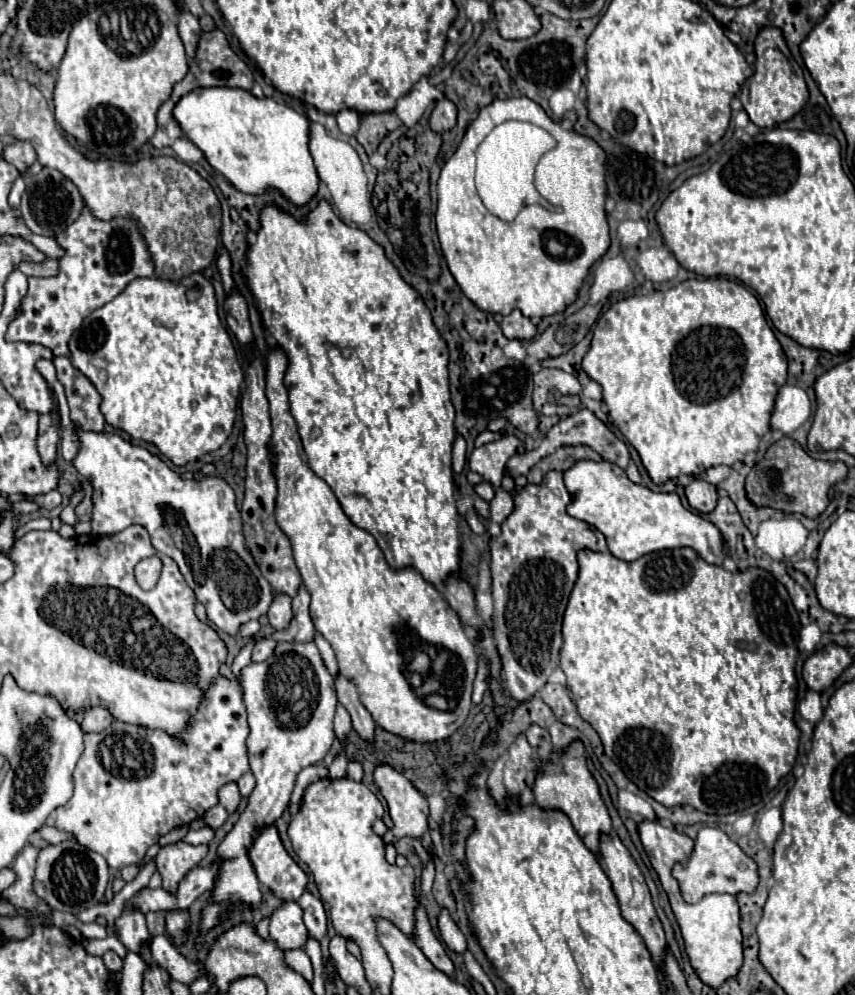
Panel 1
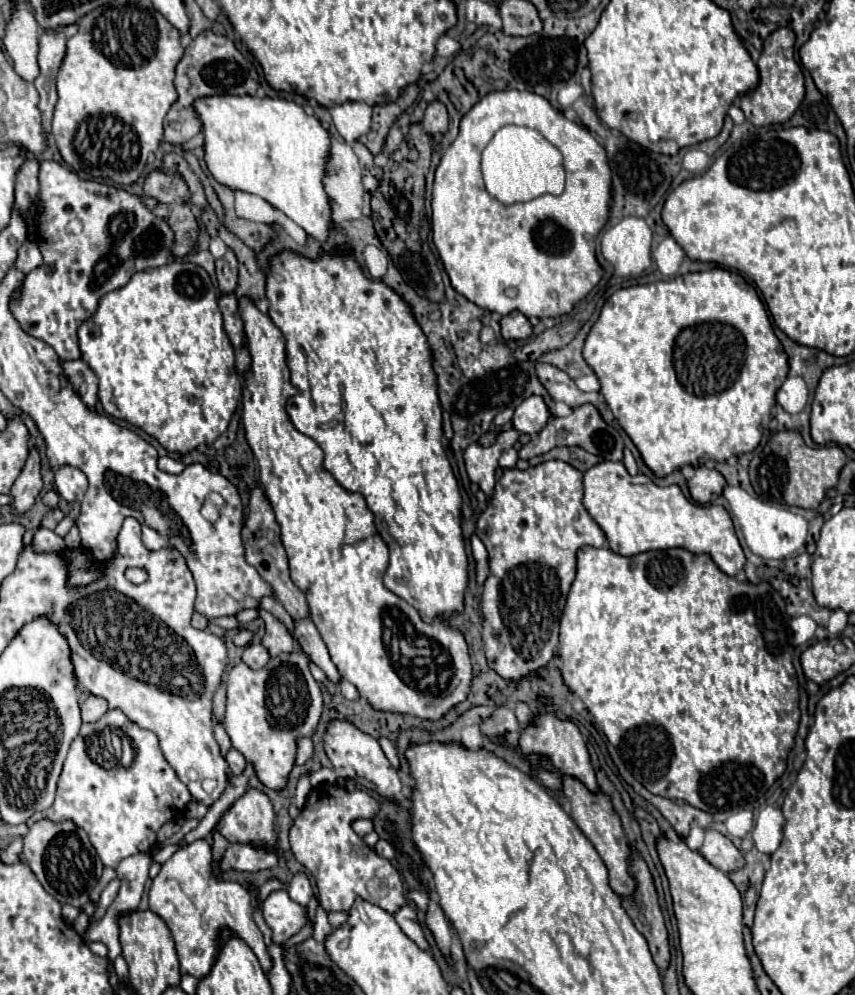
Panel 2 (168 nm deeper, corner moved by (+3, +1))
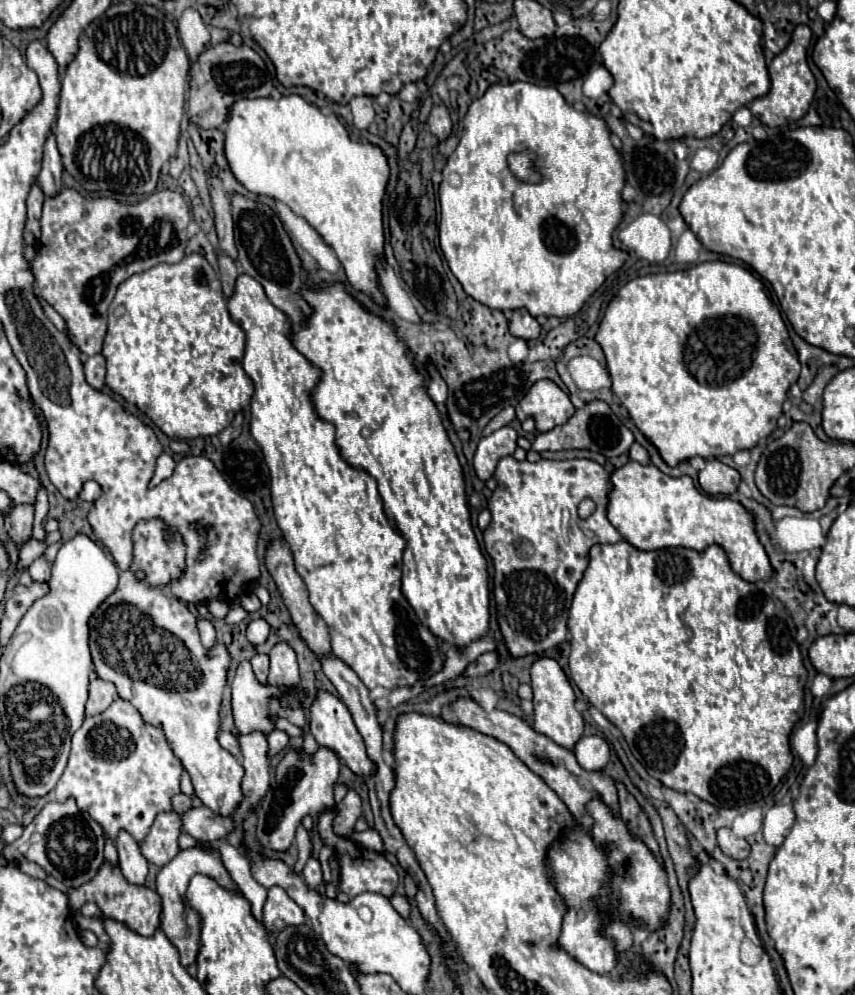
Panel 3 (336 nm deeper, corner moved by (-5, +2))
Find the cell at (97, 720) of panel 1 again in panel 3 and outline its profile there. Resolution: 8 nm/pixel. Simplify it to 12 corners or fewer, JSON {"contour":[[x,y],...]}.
{"contour":[[90,682],[86,716],[102,714],[116,698],[114,684]]}

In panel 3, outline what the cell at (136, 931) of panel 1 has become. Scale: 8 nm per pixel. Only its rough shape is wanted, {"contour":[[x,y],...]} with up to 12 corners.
{"contour":[[120,832],[116,850],[120,870],[132,884],[142,886],[148,860],[130,834]]}

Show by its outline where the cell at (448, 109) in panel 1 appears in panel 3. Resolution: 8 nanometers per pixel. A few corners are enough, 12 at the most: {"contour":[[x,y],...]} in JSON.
{"contour":[[444,104],[432,108],[428,130],[446,140],[452,132],[450,112]]}

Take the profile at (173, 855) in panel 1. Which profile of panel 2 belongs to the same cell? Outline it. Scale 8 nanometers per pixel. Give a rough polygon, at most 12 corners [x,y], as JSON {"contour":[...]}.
{"contour":[[200,839],[152,879],[150,909],[172,933],[182,975],[214,965],[234,929],[272,961],[250,893],[220,879]]}

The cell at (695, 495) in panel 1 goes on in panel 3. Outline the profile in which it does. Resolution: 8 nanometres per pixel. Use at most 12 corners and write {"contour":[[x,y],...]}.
{"contour":[[706,460],[700,488],[730,496],[740,484],[738,470]]}

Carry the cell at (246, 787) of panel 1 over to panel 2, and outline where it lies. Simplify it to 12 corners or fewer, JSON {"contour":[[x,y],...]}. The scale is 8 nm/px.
{"contour":[[230,749],[226,761],[234,775],[244,771],[246,759],[240,751]]}

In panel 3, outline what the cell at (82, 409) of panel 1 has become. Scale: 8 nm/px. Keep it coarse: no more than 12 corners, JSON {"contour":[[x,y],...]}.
{"contour":[[102,354],[84,360],[86,382],[102,390],[106,360]]}

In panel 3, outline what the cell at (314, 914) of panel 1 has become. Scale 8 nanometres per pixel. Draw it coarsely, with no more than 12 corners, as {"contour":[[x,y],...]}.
{"contour":[[310,858],[302,870],[308,888],[322,884],[320,862]]}

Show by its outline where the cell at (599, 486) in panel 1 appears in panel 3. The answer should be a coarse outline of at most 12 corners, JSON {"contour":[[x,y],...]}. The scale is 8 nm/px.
{"contour":[[630,460],[608,520],[638,550],[724,548],[748,582],[772,568],[740,502]]}

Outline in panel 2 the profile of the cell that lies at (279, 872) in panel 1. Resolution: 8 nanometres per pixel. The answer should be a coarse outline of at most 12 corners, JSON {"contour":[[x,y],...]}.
{"contour":[[246,789],[216,823],[234,841],[278,849],[266,793]]}

